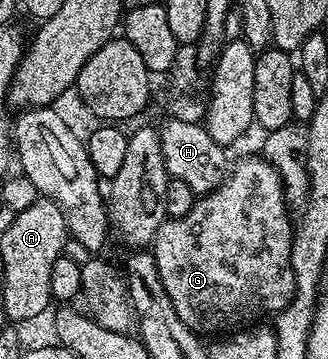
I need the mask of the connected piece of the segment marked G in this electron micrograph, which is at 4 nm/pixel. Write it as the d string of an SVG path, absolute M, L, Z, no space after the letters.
M243 157L230 166L223 181L211 193L204 193L185 215L164 220L155 232L153 252L161 283L173 299L173 308L181 315L181 323L194 333L230 334L240 327L251 327L262 317L279 313L295 294L295 276L291 266L293 217L289 214L281 175L262 157Z

